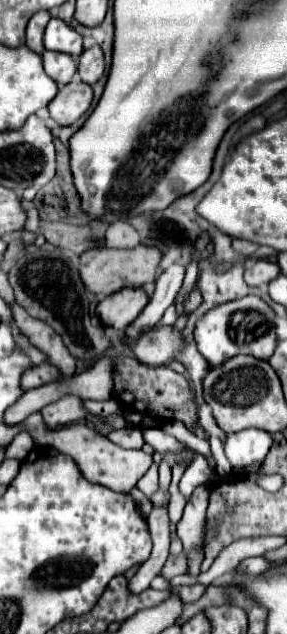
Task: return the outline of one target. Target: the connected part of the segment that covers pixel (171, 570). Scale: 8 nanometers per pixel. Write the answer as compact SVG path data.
M181 553L176 557L169 555L165 565L162 568L162 575L170 581L173 577L186 573L188 573L186 554Z

